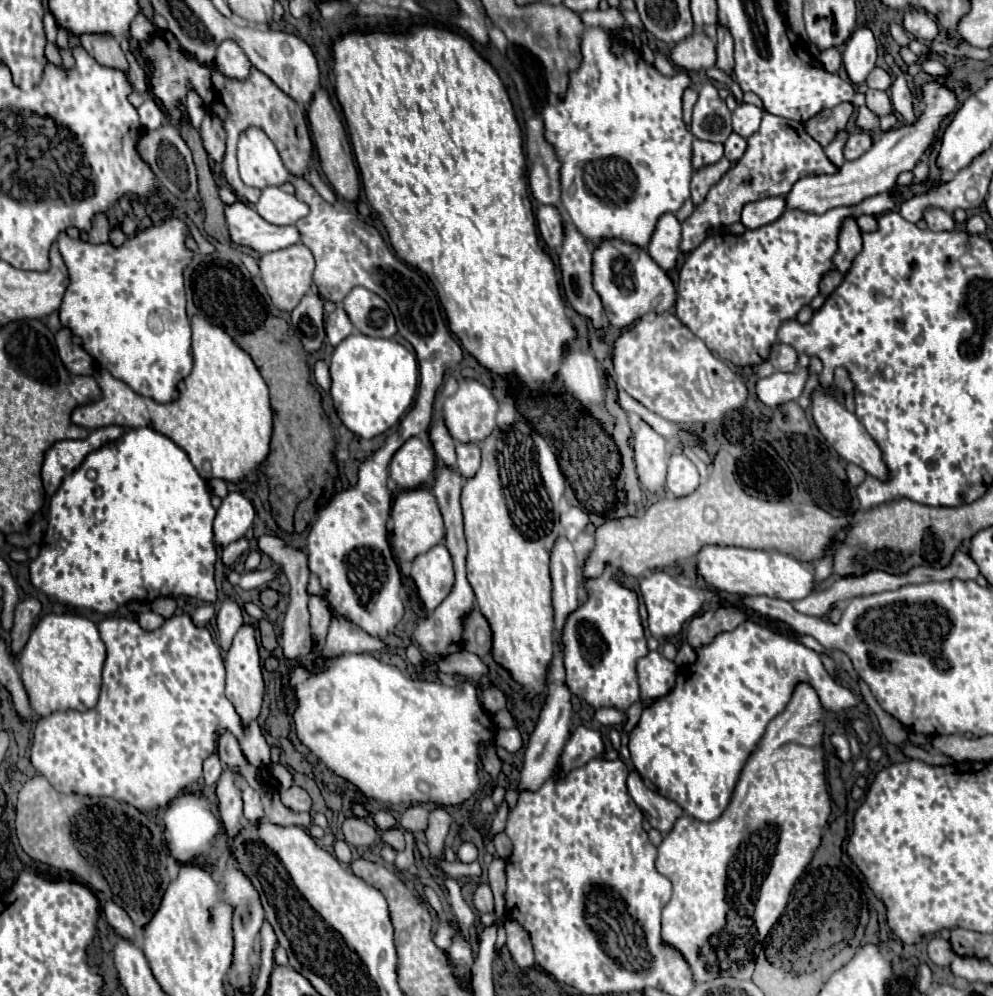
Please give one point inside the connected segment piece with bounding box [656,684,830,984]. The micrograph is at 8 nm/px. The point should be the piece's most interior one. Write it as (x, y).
(761, 844)

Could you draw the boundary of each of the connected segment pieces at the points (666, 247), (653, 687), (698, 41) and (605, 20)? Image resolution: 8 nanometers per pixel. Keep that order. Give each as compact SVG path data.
M664 214L648 244L648 254L662 270L672 270L680 258L680 222L674 214Z
M658 650L648 652L644 658L638 660L638 684L644 706L646 702L660 698L674 688L676 670L676 664L664 658Z
M694 32L670 46L670 62L684 70L708 70L714 66L714 40Z
M614 8L606 10L606 12L602 12L602 10L582 12L580 16L582 16L582 20L584 20L584 24L586 24L586 26L598 26L598 28L604 28L604 30L620 28L620 26L622 26L622 22L624 22L624 18L620 16L620 12L618 12L618 10L614 10Z

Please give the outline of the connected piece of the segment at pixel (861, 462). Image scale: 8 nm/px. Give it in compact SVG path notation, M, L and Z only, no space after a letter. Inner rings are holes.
M814 392L812 394L812 418L818 426L818 430L822 432L822 436L834 446L834 450L852 464L858 464L860 468L864 468L868 474L878 476L882 480L888 478L888 470L886 464L882 462L882 452L878 450L876 442L870 438L870 434L866 432L866 428L860 424L860 420L848 412L842 404L838 404L832 396L828 396L826 392Z

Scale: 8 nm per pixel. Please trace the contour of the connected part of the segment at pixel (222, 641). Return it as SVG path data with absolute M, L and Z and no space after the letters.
M224 600L218 612L218 644L224 652L228 652L234 634L242 626L242 608L234 600Z

